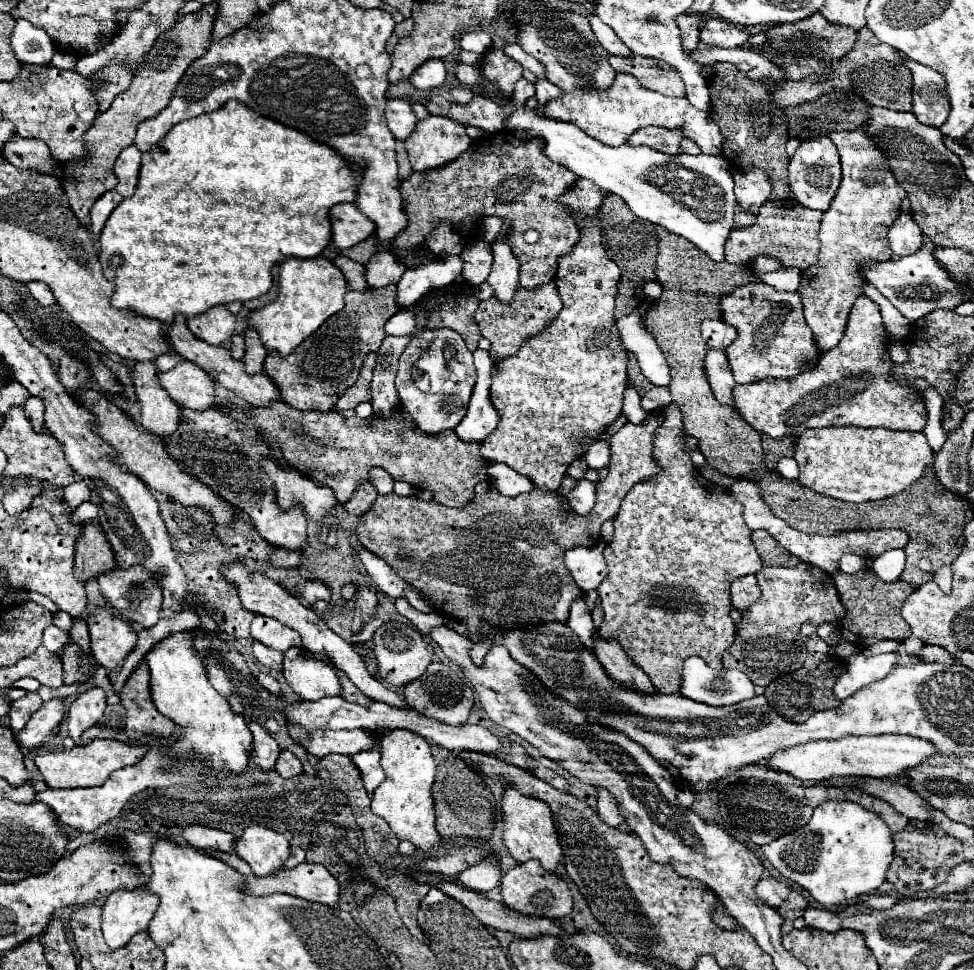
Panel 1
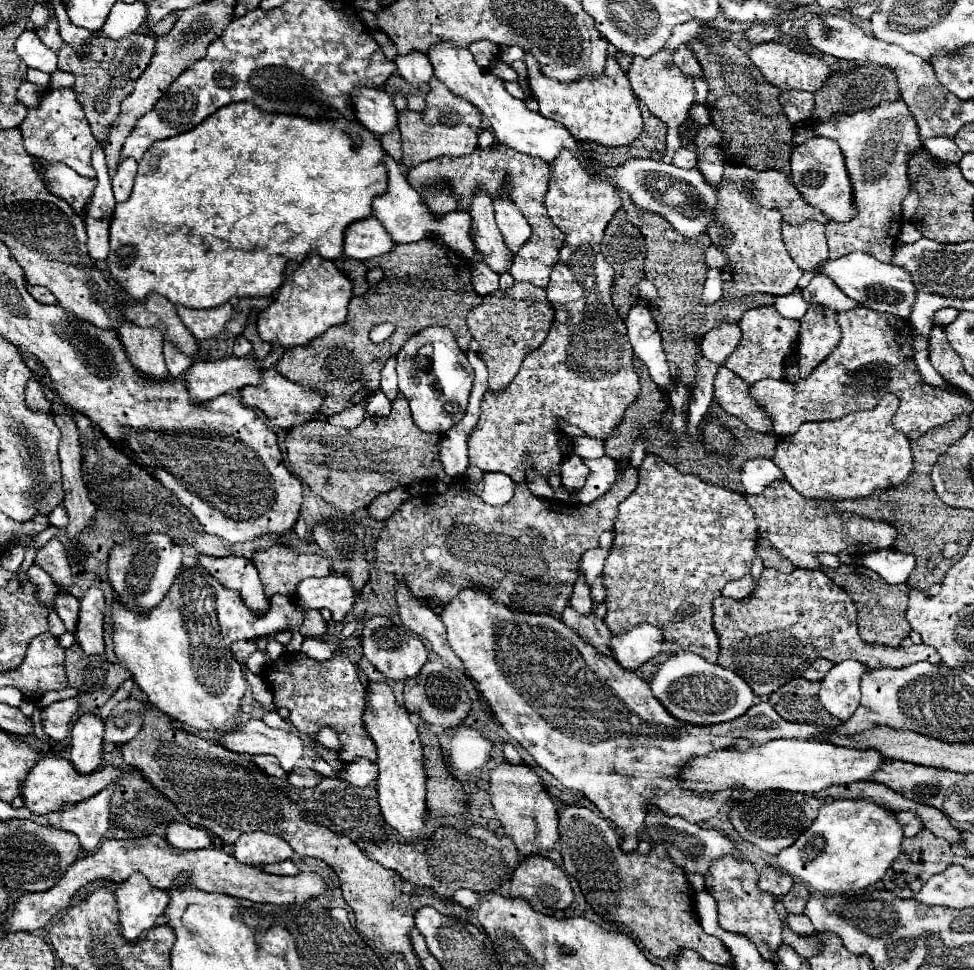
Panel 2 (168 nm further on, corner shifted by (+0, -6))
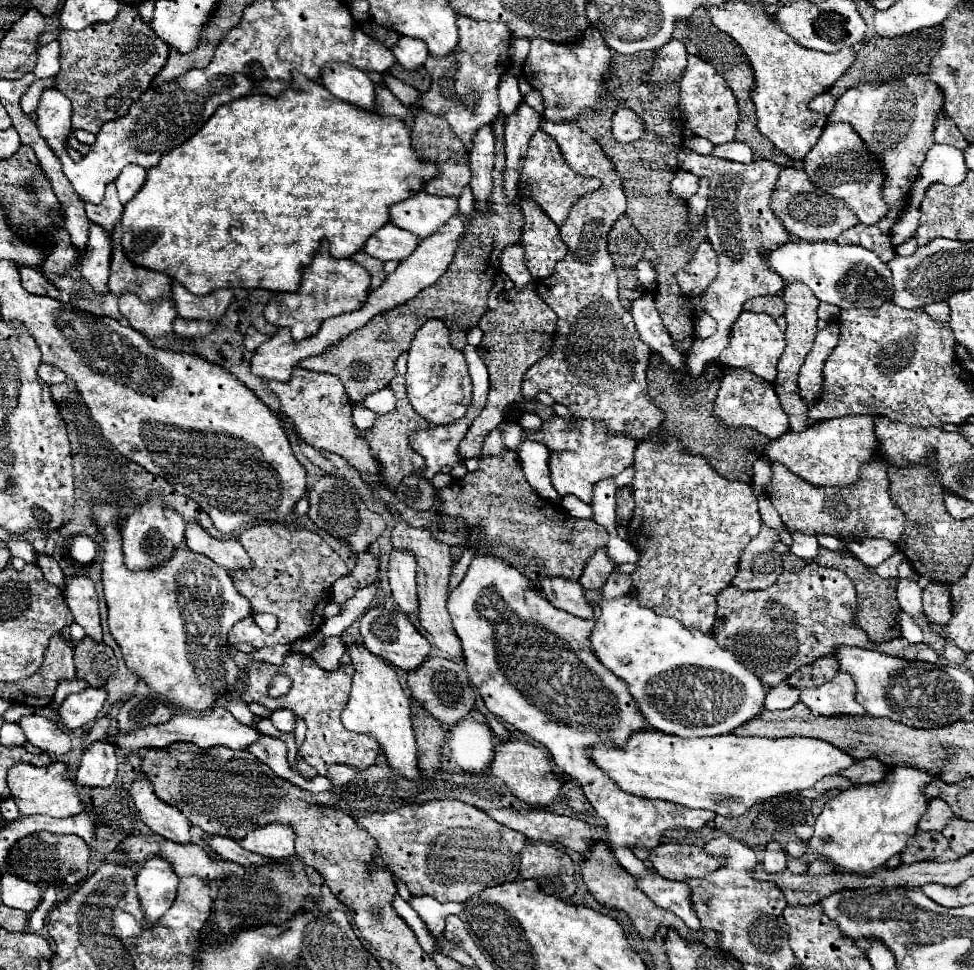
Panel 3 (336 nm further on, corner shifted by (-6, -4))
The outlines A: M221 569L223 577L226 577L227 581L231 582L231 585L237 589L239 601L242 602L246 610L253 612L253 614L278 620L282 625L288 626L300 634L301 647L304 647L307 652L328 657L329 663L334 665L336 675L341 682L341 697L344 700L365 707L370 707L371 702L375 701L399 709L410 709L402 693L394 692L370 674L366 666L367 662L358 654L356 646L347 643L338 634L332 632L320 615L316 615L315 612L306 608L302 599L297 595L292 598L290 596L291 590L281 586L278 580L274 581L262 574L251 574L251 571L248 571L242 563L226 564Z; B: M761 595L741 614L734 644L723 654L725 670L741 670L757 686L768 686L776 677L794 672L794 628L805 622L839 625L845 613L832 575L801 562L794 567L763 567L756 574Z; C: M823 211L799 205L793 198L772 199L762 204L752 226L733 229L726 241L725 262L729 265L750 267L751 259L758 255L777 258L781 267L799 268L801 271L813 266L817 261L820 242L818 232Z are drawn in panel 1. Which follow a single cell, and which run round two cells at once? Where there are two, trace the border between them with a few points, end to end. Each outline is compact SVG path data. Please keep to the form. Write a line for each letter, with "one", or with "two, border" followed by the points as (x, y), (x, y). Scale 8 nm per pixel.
A: two, border (336, 669), (339, 669), (364, 694), (373, 700)
B: one
C: one

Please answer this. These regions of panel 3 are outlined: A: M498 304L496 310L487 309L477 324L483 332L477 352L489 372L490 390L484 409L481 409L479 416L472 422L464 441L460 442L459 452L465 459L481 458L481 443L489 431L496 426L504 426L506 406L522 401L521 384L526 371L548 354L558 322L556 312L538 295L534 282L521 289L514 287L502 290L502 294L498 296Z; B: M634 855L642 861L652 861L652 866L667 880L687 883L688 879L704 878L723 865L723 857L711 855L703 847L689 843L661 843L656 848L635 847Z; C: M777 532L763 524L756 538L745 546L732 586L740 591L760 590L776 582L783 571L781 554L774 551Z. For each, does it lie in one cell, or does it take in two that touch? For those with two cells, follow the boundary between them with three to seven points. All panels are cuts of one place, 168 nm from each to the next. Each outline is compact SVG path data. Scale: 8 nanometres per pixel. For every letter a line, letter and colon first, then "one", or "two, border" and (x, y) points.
A: one
B: one
C: one

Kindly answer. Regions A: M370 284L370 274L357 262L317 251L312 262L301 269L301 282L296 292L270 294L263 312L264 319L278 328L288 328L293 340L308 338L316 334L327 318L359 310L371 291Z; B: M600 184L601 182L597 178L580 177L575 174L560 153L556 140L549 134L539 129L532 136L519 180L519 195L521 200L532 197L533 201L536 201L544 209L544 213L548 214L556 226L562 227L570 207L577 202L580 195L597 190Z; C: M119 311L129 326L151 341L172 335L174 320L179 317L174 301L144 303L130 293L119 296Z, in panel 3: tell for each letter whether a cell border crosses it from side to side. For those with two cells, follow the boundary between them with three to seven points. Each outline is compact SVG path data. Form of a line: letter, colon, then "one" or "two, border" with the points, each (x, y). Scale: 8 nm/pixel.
A: one
B: one
C: one

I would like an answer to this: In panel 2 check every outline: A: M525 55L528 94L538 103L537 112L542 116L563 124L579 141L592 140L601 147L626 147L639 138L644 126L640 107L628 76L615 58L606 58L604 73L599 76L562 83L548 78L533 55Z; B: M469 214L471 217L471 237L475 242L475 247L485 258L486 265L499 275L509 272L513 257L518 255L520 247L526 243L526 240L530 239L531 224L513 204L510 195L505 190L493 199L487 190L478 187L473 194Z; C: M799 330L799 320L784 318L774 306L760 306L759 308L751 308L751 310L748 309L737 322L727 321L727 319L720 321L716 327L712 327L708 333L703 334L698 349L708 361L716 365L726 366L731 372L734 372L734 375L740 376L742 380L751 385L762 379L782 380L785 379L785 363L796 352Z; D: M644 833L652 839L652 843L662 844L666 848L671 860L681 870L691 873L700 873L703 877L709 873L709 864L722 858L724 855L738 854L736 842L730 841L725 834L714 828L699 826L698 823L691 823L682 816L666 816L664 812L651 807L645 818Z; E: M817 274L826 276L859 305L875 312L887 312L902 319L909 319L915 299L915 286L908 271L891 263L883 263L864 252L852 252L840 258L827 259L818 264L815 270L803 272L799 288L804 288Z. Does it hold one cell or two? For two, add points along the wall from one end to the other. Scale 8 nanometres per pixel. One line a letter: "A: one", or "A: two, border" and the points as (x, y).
A: one
B: two, border (493, 199), (492, 207), (495, 224), (505, 245), (513, 256)
C: two, border (737, 322), (740, 339), (735, 348), (722, 362), (723, 364)
D: one
E: one

